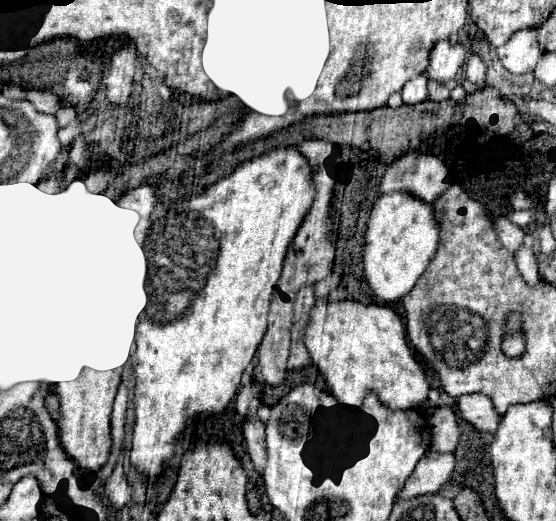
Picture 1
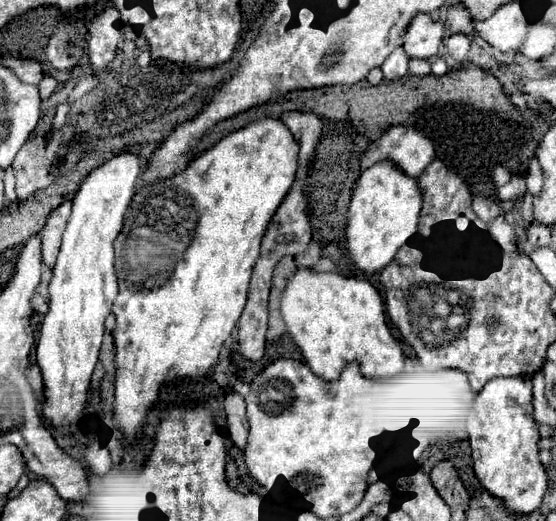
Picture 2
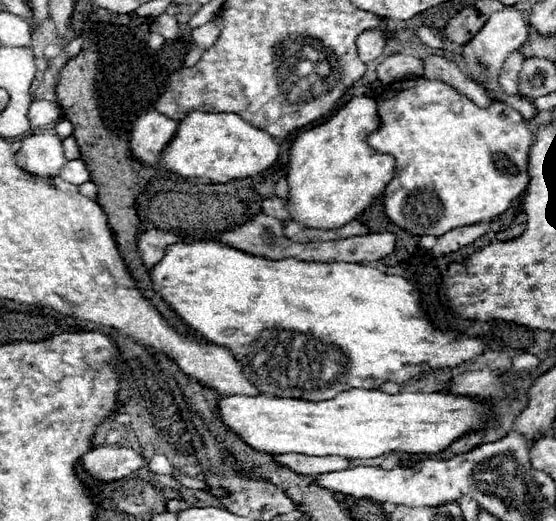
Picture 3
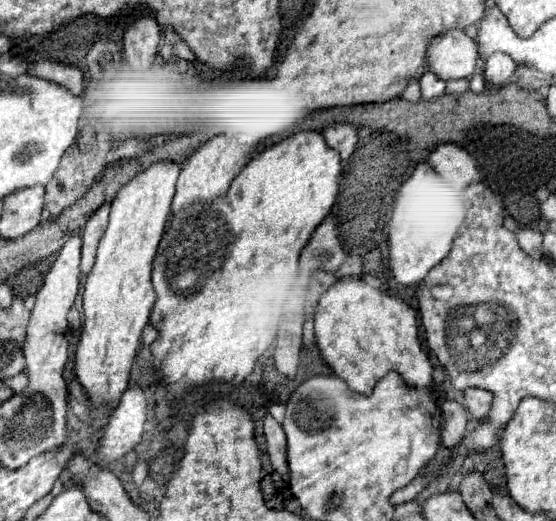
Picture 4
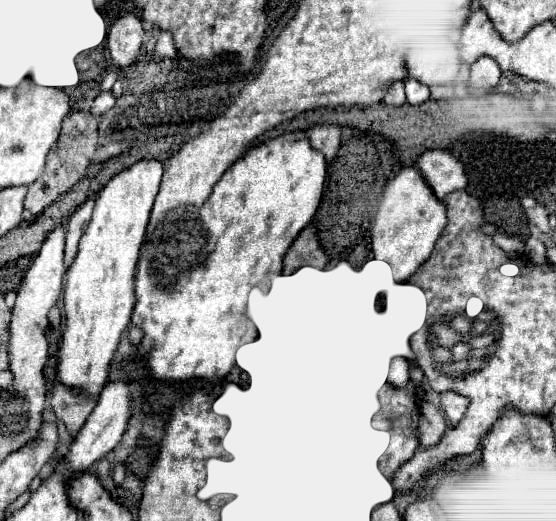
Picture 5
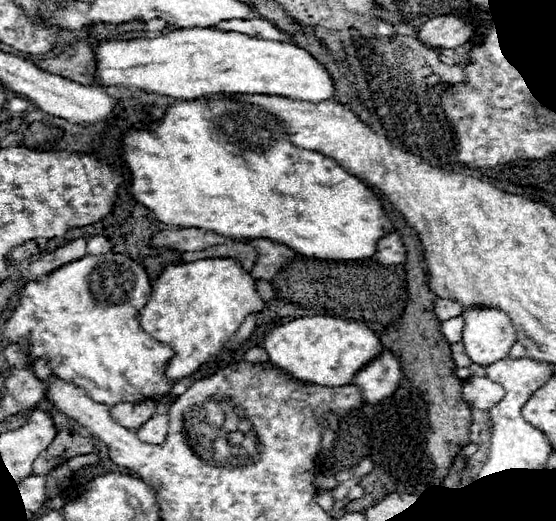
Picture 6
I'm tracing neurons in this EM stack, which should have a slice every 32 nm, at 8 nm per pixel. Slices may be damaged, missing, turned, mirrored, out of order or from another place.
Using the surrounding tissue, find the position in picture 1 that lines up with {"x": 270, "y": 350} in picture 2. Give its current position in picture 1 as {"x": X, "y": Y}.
{"x": 291, "y": 378}

